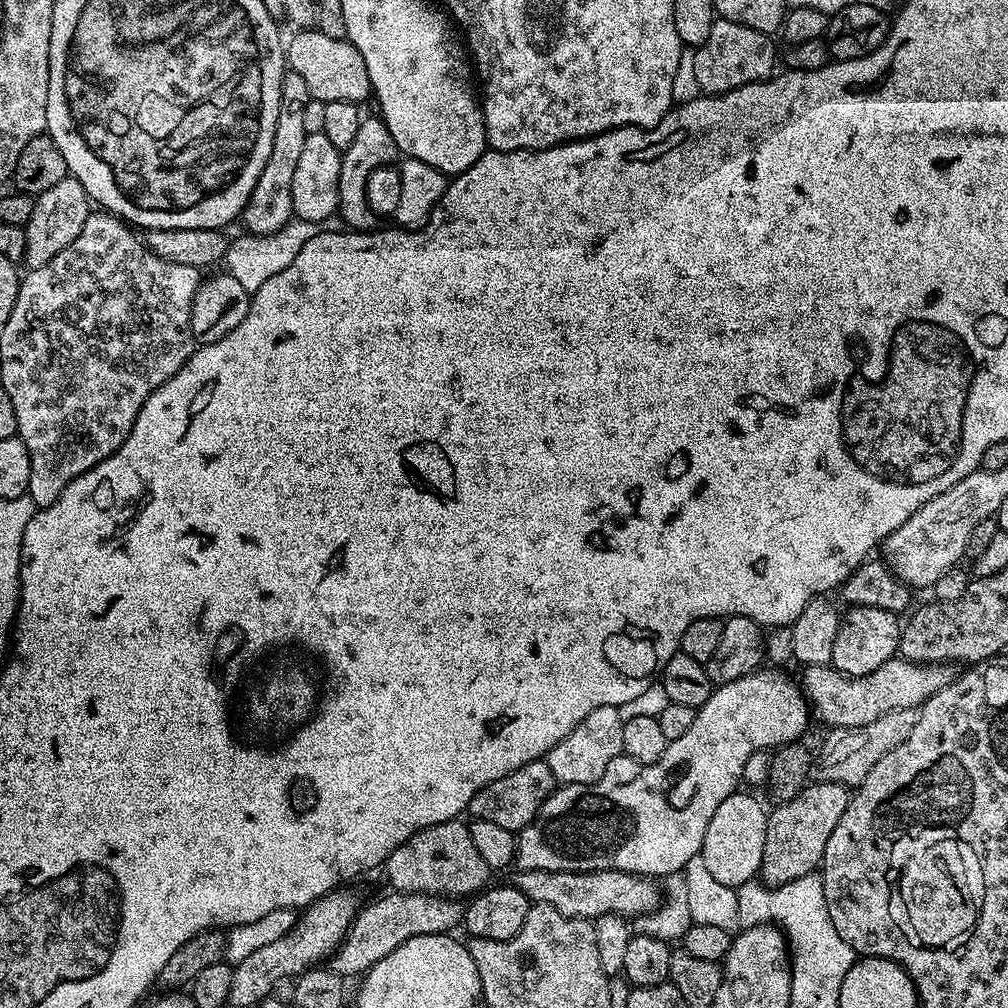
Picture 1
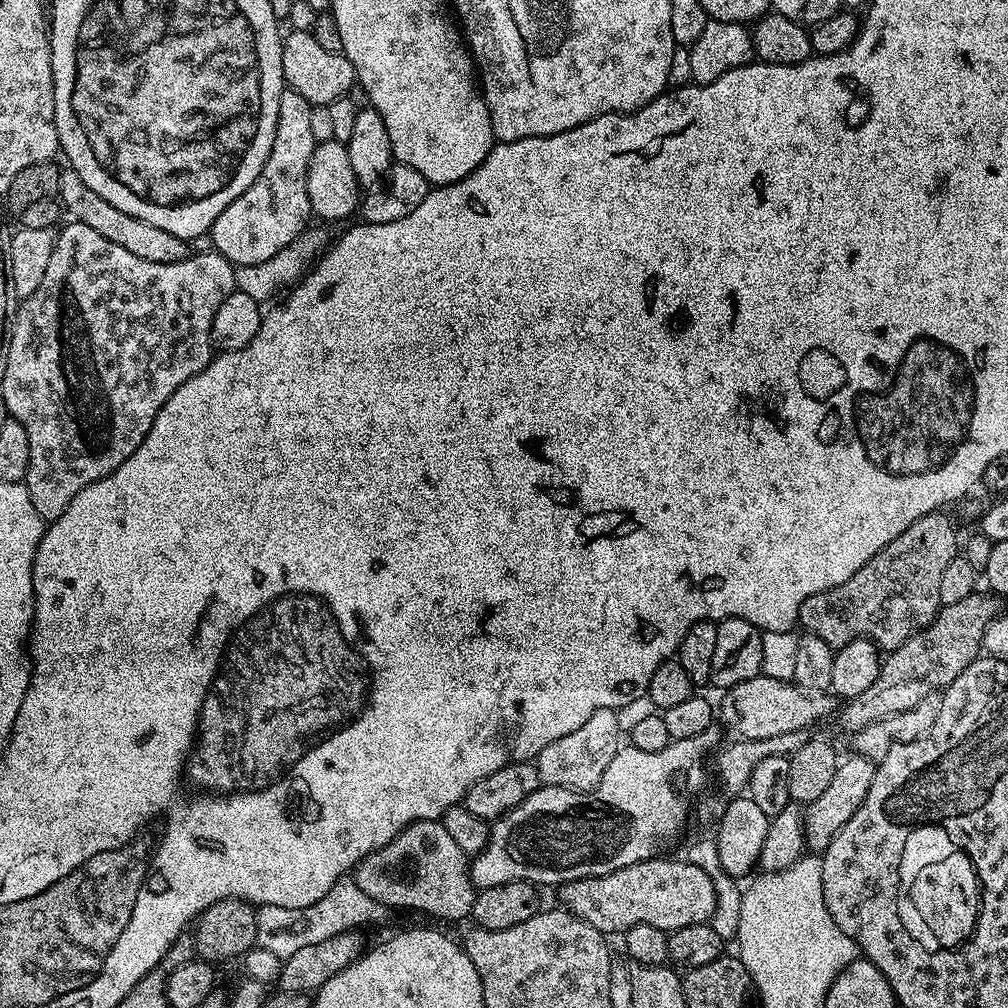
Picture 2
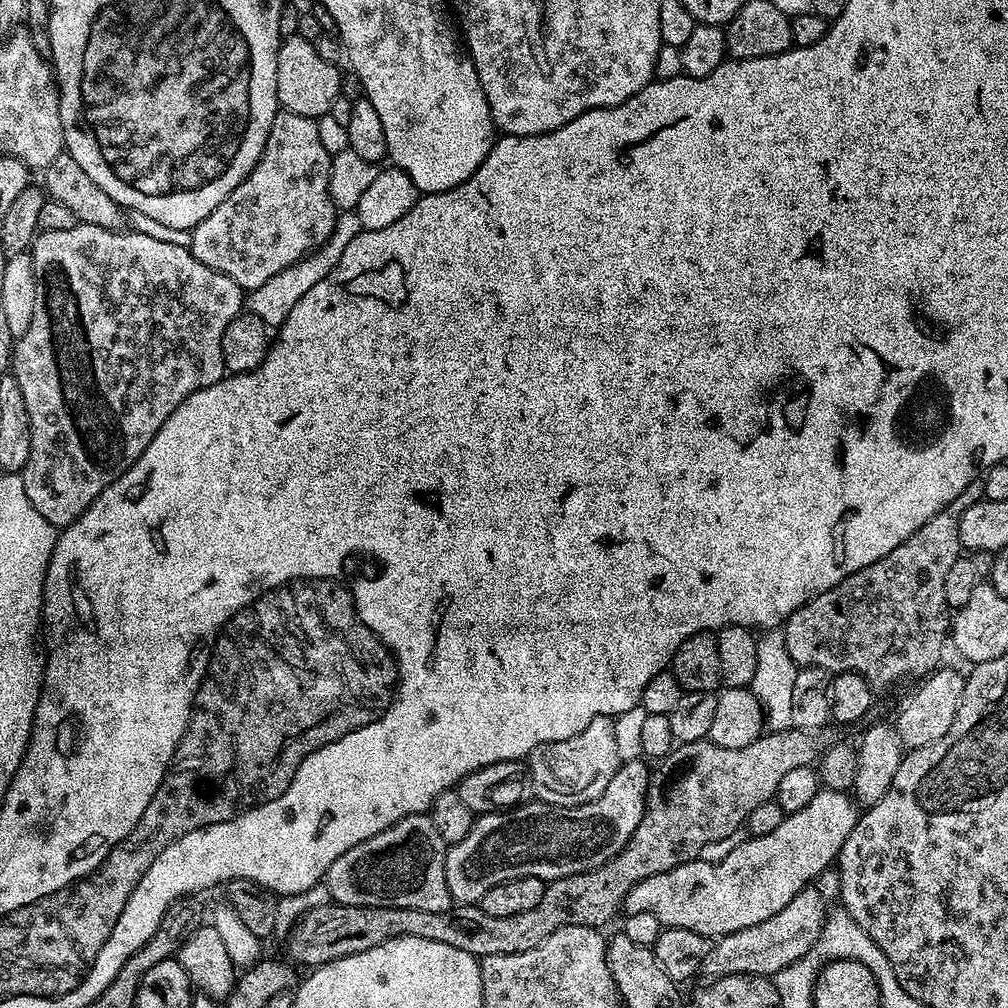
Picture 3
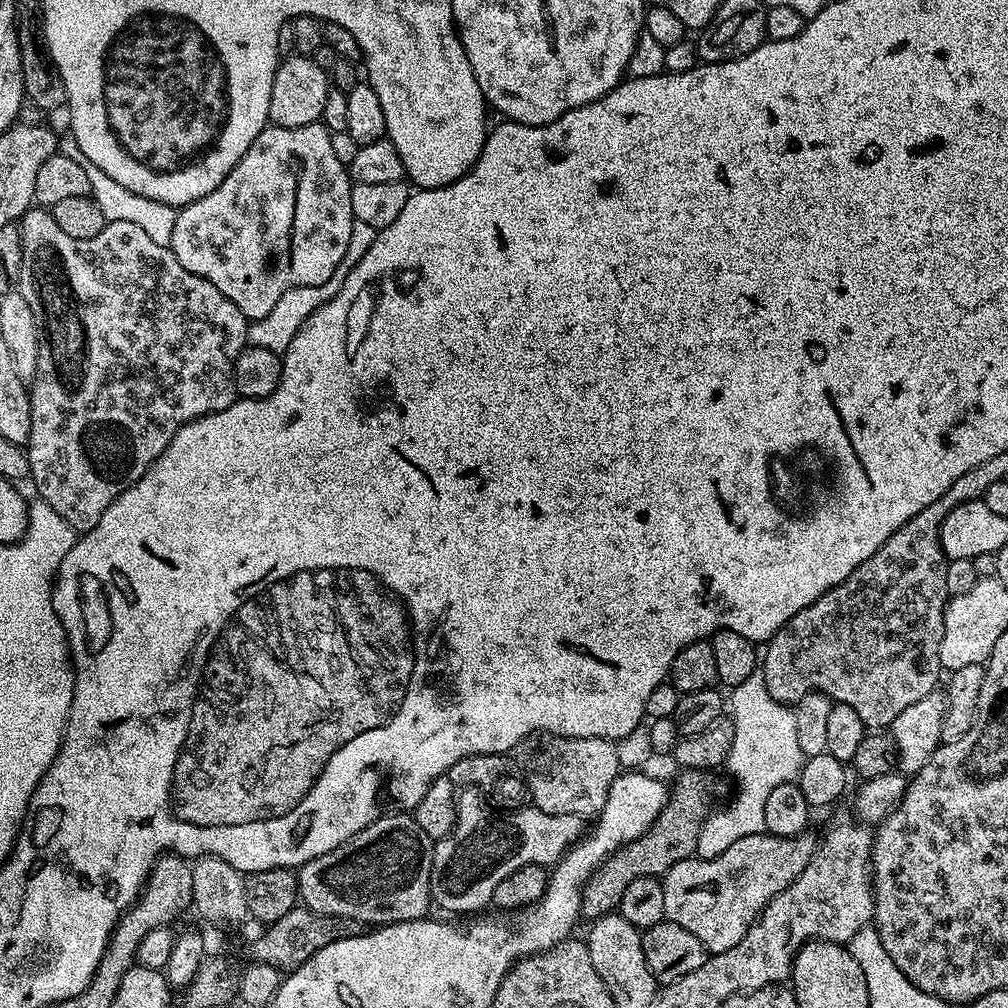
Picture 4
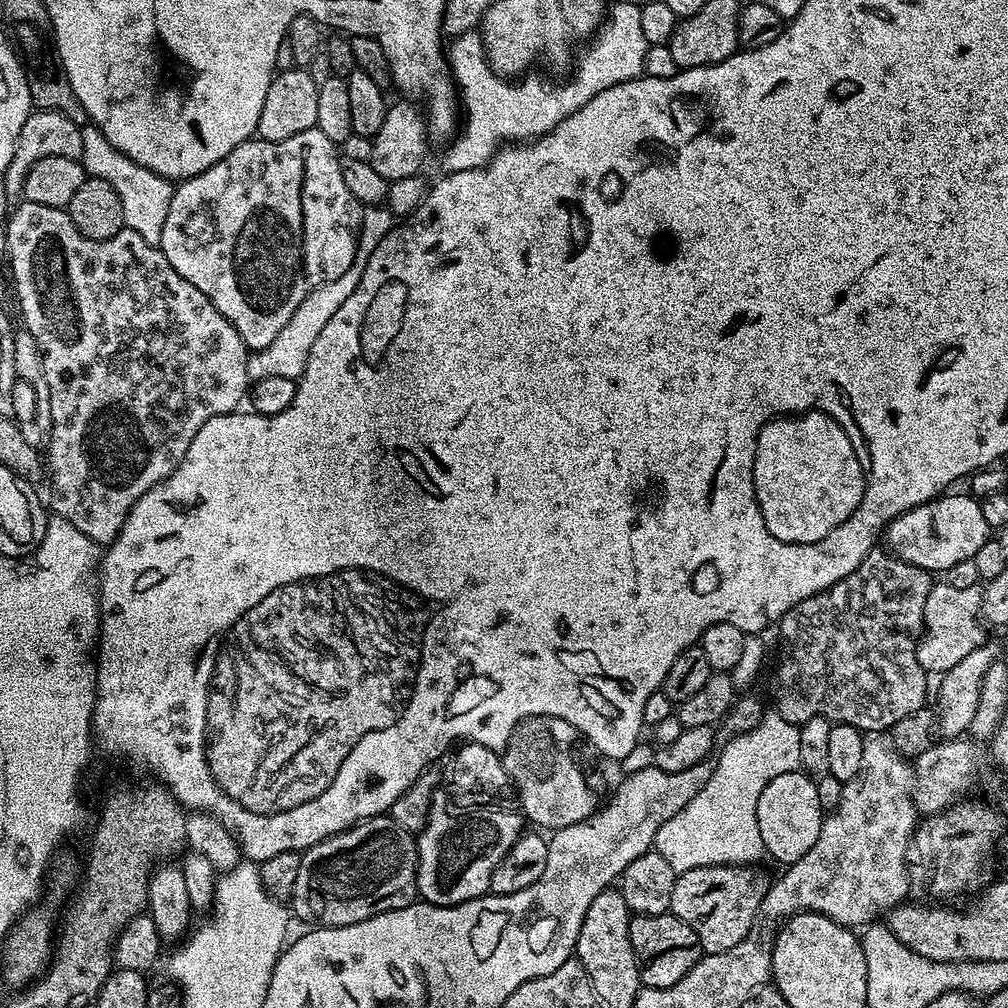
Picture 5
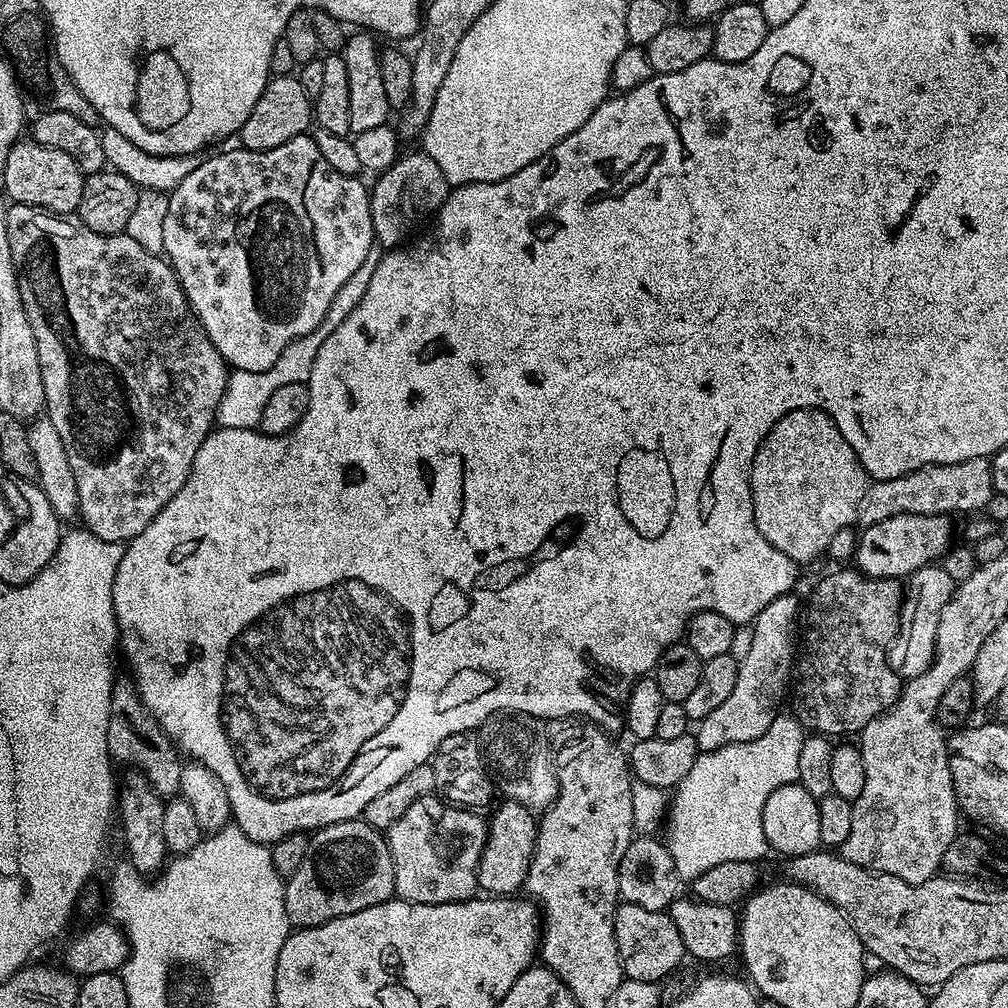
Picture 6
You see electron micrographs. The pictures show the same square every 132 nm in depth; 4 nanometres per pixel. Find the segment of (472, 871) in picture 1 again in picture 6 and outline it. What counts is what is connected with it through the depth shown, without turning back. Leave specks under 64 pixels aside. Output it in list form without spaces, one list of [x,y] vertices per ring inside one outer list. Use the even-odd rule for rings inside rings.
[[[363,818],[343,820],[311,833],[302,866],[298,866],[298,870],[294,870],[294,874],[287,877],[284,885],[284,905],[288,922],[296,928],[313,928],[330,922],[336,916],[358,914],[358,910],[378,906],[395,896],[394,860],[388,849],[388,837],[381,829],[370,826]]]

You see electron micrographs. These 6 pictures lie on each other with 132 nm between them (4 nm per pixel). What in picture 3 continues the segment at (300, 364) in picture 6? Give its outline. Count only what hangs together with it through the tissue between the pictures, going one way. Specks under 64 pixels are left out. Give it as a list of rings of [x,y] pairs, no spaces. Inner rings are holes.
[[[341,211],[336,218],[336,231],[325,244],[321,244],[316,251],[309,252],[294,266],[274,274],[274,278],[270,278],[270,282],[264,282],[262,286],[251,289],[247,293],[247,311],[251,315],[262,318],[262,322],[266,325],[279,326],[283,324],[284,319],[290,314],[290,310],[294,310],[298,298],[302,298],[302,294],[306,294],[306,290],[310,290],[317,282],[322,282],[322,278],[326,278],[326,274],[330,274],[330,270],[338,262],[338,258],[342,258],[342,250],[346,250],[346,246],[360,231],[362,229],[355,211]]]

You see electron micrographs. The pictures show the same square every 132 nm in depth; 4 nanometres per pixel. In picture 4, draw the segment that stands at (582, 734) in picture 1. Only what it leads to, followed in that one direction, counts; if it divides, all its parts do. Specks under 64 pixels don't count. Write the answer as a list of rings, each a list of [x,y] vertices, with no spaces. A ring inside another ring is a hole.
[[[538,731],[521,740],[514,749],[514,760],[518,772],[524,775],[524,784],[532,795],[531,803],[546,814],[570,814],[581,818],[595,817],[606,806],[606,798],[610,794],[610,786],[614,786],[622,769],[619,764],[617,745],[602,738],[570,738],[559,736],[553,732]]]

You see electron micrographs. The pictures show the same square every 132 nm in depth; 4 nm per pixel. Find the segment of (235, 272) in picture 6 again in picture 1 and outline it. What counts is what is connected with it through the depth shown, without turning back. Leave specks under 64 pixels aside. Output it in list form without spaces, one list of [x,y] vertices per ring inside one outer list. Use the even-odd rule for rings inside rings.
[[[285,71],[280,83],[280,105],[278,106],[278,122],[274,126],[274,142],[270,146],[270,158],[266,158],[266,166],[262,166],[262,174],[258,174],[258,182],[250,194],[242,213],[243,231],[262,236],[274,234],[293,219],[292,195],[290,186],[294,182],[294,170],[298,166],[298,157],[302,154],[302,145],[306,143],[308,131],[304,125],[306,102],[312,100],[310,90],[306,90],[306,81],[302,74]]]

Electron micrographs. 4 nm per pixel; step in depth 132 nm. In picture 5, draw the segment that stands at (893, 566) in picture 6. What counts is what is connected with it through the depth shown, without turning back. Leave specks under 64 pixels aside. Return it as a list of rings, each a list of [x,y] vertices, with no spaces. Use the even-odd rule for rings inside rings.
[[[945,494],[926,502],[922,506],[914,506],[906,514],[902,514],[889,522],[886,529],[887,551],[891,552],[893,556],[902,558],[906,562],[933,574],[943,574],[946,570],[950,570],[950,566],[954,566],[958,562],[972,560],[974,554],[978,554],[979,548],[990,539],[990,529],[986,518],[982,515],[982,506],[977,497],[971,494],[952,495]]]

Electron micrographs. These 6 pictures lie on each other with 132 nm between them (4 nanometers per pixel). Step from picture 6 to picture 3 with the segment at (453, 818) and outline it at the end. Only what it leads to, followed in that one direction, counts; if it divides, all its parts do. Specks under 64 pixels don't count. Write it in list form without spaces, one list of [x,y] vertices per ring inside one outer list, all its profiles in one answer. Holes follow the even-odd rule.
[[[639,758],[621,763],[614,778],[610,778],[610,786],[606,786],[598,798],[585,804],[563,808],[557,804],[531,802],[514,809],[512,813],[493,810],[477,815],[473,819],[470,834],[466,834],[462,842],[451,845],[444,854],[446,886],[453,901],[456,904],[476,904],[482,894],[490,890],[490,886],[498,886],[498,882],[506,882],[510,878],[533,876],[547,882],[602,866],[617,856],[626,842],[630,842],[630,834],[638,830],[638,822],[642,822],[644,813],[644,797],[648,795],[649,775],[649,765]]]

